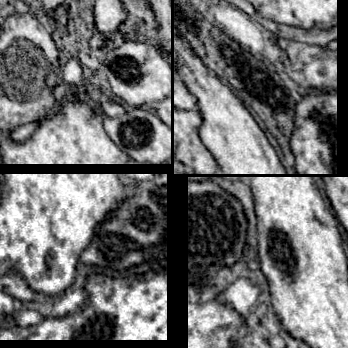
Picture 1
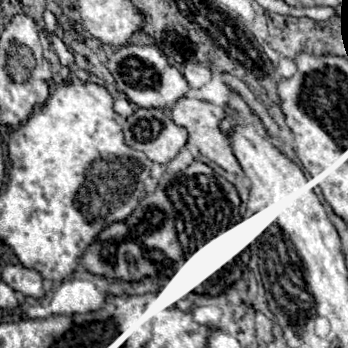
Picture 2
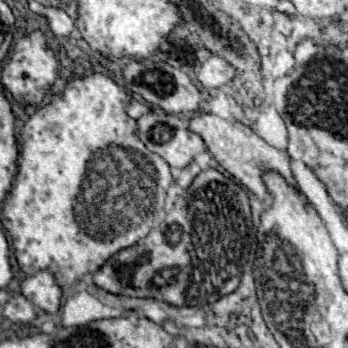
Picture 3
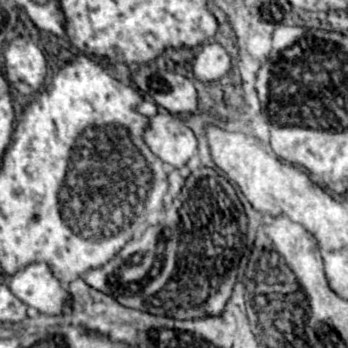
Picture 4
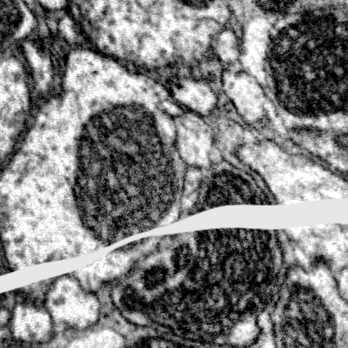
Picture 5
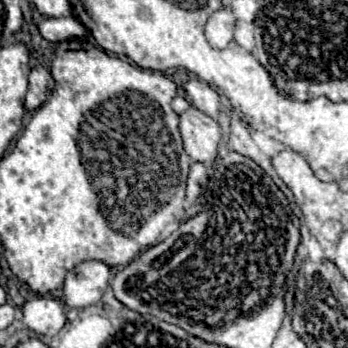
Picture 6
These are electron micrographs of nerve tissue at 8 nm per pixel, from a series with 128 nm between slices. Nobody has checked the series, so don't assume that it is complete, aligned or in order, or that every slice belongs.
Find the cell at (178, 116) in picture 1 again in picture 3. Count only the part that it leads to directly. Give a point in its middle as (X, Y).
(237, 147)

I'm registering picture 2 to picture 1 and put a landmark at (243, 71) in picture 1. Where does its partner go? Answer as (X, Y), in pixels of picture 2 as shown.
(249, 56)

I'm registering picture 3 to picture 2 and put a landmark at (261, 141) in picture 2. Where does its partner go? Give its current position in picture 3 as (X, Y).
(265, 145)

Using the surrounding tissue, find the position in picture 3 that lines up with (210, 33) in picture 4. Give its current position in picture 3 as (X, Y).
(220, 36)

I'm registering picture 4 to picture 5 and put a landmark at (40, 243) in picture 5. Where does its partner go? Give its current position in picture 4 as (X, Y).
(26, 244)

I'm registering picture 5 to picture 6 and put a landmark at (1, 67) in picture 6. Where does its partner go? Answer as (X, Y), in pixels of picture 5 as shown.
(7, 64)

